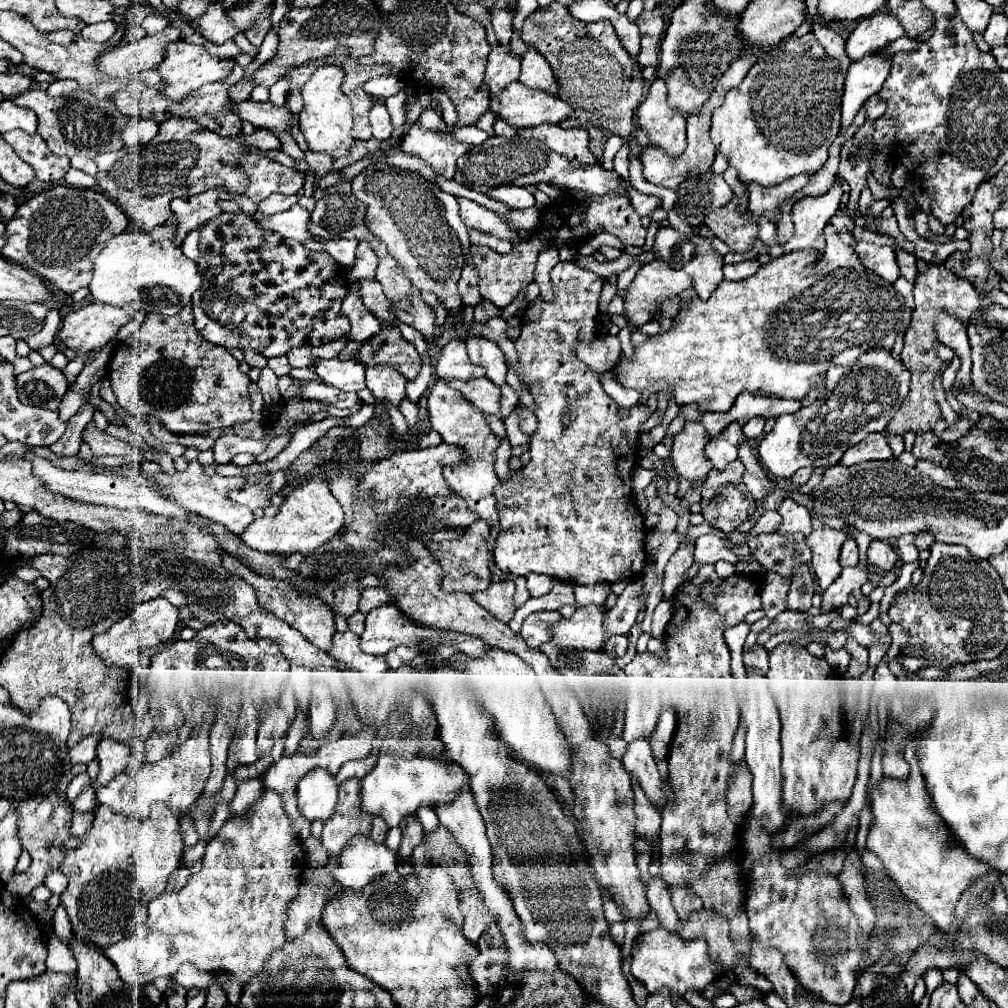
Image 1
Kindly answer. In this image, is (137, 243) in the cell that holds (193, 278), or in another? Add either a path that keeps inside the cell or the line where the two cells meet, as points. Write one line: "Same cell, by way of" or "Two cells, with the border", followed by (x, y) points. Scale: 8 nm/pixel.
Same cell, by way of (164, 262)

